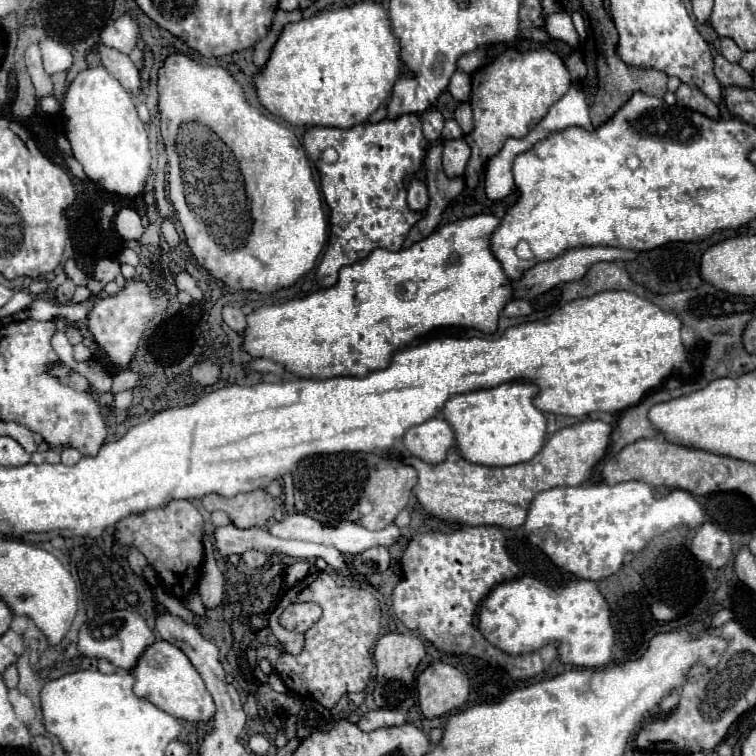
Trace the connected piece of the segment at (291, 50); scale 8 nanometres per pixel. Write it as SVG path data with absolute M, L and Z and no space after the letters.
M362 1L336 11L324 11L310 19L290 23L276 41L266 67L256 75L254 85L260 103L290 125L324 125L324 127L354 127L366 123L368 117L392 97L392 89L408 69L400 61L400 43L392 33L390 19L382 3Z

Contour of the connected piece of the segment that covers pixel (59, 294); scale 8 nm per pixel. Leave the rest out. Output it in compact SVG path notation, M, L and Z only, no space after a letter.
M66 279L66 281L56 289L56 301L58 301L58 303L68 303L70 297L74 295L74 289L76 289L76 285L72 283L72 279Z

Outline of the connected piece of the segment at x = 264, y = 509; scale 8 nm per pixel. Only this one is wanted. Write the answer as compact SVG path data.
M256 489L252 493L238 493L236 497L220 497L218 493L208 493L202 497L202 505L208 511L224 511L238 529L268 525L274 517L278 501L266 491Z

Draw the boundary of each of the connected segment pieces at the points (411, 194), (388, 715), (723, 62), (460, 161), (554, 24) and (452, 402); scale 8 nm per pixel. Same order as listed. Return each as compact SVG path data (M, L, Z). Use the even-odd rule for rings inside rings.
M412 179L408 185L408 207L412 211L424 211L428 207L428 187L420 179Z
M376 709L376 711L368 711L360 719L358 727L362 731L374 731L380 727L392 727L392 725L404 725L404 723L408 723L406 713L400 713L394 709Z
M718 55L714 59L714 75L716 79L724 85L736 85L736 87L750 87L750 75L738 65L738 63L730 63L728 59L724 59L722 55Z
M450 139L444 141L444 153L442 153L442 165L444 173L448 177L458 177L464 173L464 167L470 159L470 149L464 139Z
M556 11L556 13L548 13L546 17L546 31L552 39L560 39L572 47L578 47L580 45L580 39L578 39L578 33L572 25L572 19L570 15L566 15L564 11Z
M512 381L492 389L452 395L442 413L456 433L460 455L466 461L490 467L508 467L532 461L546 441L546 417L534 405L536 395L538 385L532 381Z

